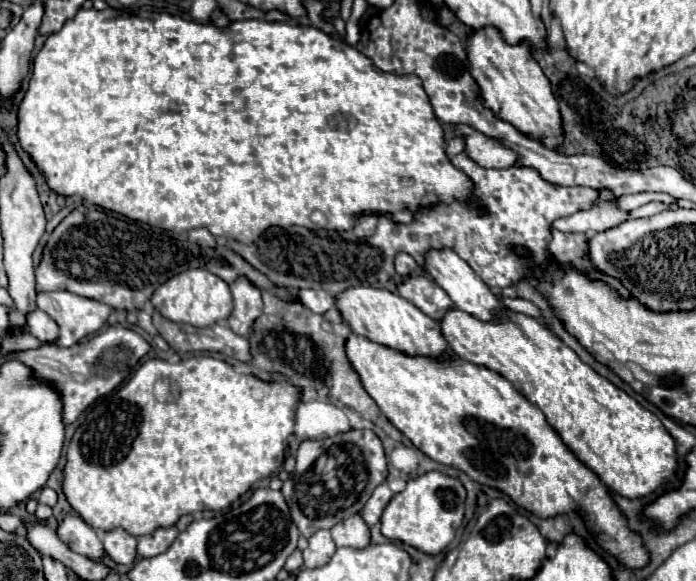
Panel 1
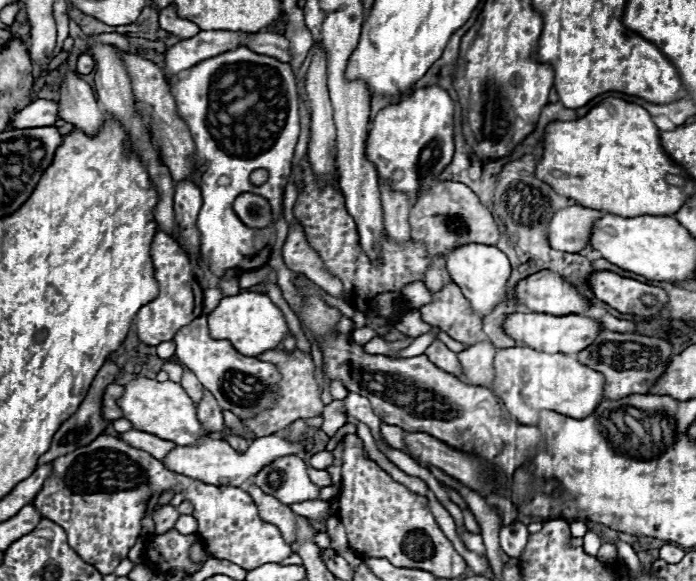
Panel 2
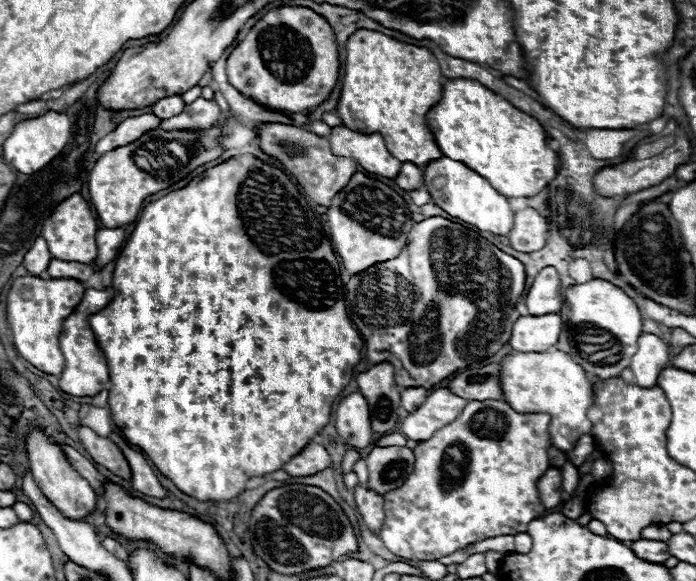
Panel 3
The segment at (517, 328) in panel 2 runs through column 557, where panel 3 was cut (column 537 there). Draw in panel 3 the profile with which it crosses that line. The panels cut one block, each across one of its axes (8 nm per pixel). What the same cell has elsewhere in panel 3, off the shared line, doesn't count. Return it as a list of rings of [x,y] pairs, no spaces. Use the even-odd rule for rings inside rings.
[[[558,314],[520,316],[512,326],[508,344],[516,352],[546,352],[558,342],[560,332],[562,318]]]

